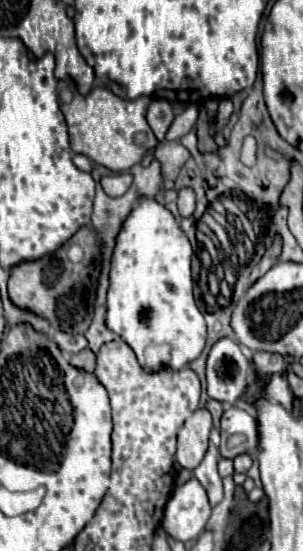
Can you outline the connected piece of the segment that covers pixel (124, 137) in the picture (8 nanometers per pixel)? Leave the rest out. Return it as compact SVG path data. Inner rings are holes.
M60 80L58 82L58 96L60 108L64 112L70 136L70 148L78 154L88 156L92 162L112 170L112 172L126 172L134 164L138 164L146 156L146 148L134 146L136 132L148 132L150 126L146 122L146 110L150 98L140 96L138 100L122 100L106 88L94 88L90 94L78 94L74 82ZM70 94L70 100L68 100Z

